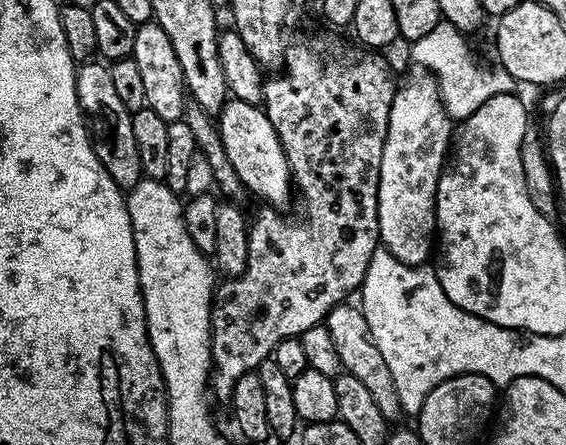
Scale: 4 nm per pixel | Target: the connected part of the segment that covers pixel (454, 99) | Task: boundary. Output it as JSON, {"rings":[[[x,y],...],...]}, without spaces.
{"rings":[[[441,20],[432,28],[431,33],[424,34],[423,38],[413,41],[409,47],[411,60],[424,67],[421,69],[428,71],[438,81],[442,104],[451,119],[456,122],[476,114],[476,110],[480,110],[480,106],[484,106],[488,98],[496,98],[505,92],[513,93],[516,88],[512,74],[505,72],[502,67],[485,68],[484,65],[477,64],[467,40],[469,39],[465,33],[458,27]]]}

